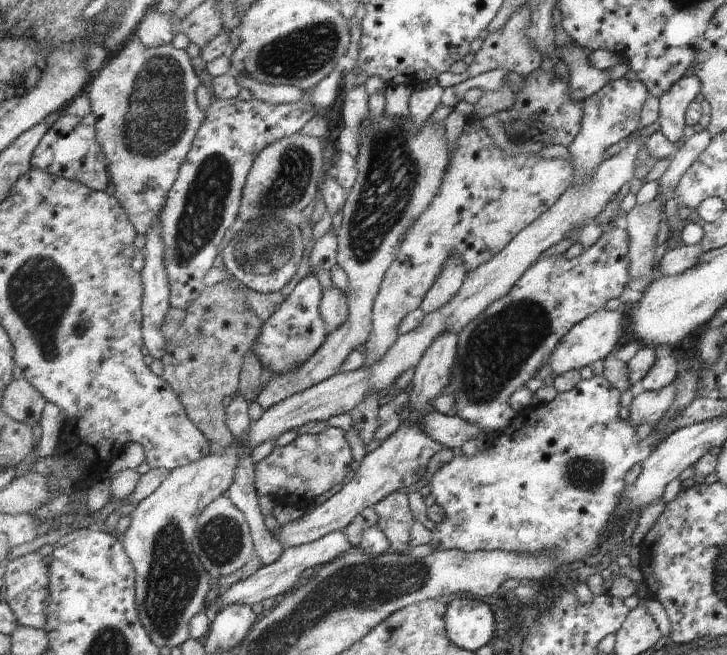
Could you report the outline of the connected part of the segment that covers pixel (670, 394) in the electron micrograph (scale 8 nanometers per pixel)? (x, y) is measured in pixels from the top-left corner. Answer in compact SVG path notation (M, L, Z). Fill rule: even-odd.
M673 383L656 391L643 391L629 406L628 421L634 426L655 424L671 408L675 400L676 388Z

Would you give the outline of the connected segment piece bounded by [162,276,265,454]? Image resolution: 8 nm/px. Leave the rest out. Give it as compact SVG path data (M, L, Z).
M233 276L230 281L217 283L206 287L202 295L193 302L187 310L187 316L179 332L168 343L167 354L162 358L165 371L164 379L180 397L180 401L187 408L189 418L200 427L201 432L211 443L211 453L221 453L231 448L236 440L232 430L228 427L229 402L239 392L240 374L243 372L245 355L253 350L252 346L260 337L265 322L248 305L249 289Z

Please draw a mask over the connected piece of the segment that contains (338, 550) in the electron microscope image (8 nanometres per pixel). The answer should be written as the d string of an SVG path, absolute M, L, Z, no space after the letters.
M342 531L329 533L319 540L307 543L298 547L285 549L281 558L270 565L264 565L252 577L237 581L229 588L219 592L218 598L221 600L218 610L226 609L234 604L252 605L263 602L265 598L277 598L281 594L287 594L297 584L297 578L301 578L307 569L315 569L318 566L333 562L337 557L347 554L355 547L347 540L347 536Z

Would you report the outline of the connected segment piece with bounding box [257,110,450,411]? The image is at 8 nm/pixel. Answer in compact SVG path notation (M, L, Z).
M385 110L382 115L373 116L368 121L365 120L363 124L359 130L359 153L356 157L358 177L356 183L348 191L348 200L342 208L342 223L337 234L338 264L350 278L349 286L347 286L349 320L338 329L331 330L325 344L307 362L299 365L299 368L284 375L273 375L257 397L257 402L264 411L268 411L285 399L339 374L340 368L349 355L357 347L366 344L374 329L374 304L386 274L392 268L396 258L399 257L400 248L407 238L408 230L416 224L416 220L432 204L444 181L450 159L445 120L418 125L412 116L396 117Z

